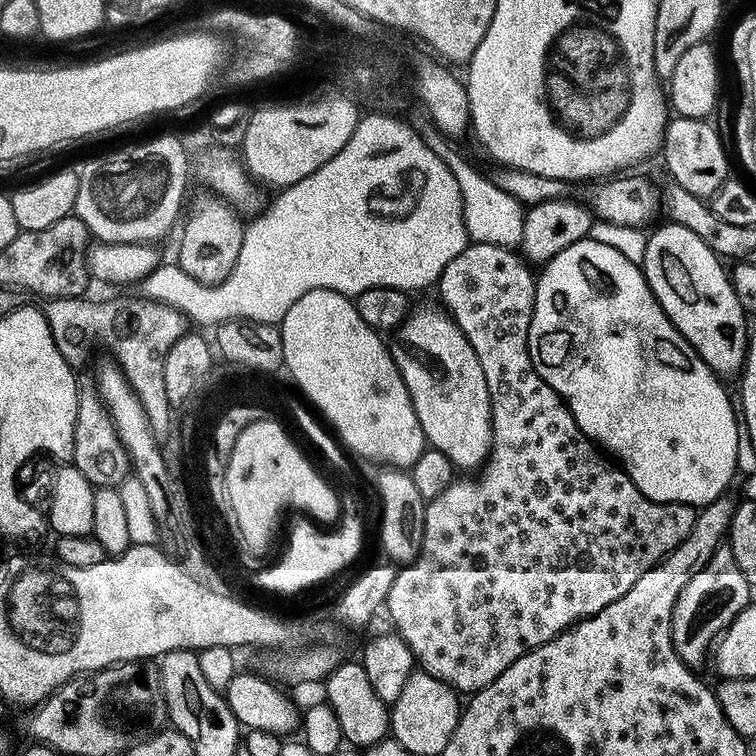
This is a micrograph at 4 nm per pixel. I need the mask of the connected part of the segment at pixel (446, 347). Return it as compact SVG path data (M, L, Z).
M432 304L405 315L394 336L400 341L391 345L392 359L411 396L425 441L446 454L457 469L481 467L492 443L492 408L474 346L447 311Z

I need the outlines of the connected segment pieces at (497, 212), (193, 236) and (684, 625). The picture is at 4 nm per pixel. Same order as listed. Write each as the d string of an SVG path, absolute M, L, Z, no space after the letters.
M427 115L411 117L412 129L450 166L450 174L454 174L454 182L458 182L458 190L462 194L462 210L464 225L468 231L469 241L477 244L497 244L503 248L515 249L523 237L525 205L518 198L511 197L504 189L500 189L491 175L483 176L458 149L453 141L439 131Z
M215 203L194 209L192 217L183 221L184 233L180 236L178 267L186 270L190 278L198 278L198 282L206 285L220 284L230 274L230 270L234 270L234 262L238 262L238 250L242 250L246 227L245 221L231 205Z
M726 546L717 548L710 562L701 564L695 574L682 586L672 611L672 641L678 658L689 668L699 669L704 659L709 659L714 645L724 631L732 625L734 618L742 614L742 610L753 599L753 589L748 587L742 570L738 570L738 562L734 562L734 554Z

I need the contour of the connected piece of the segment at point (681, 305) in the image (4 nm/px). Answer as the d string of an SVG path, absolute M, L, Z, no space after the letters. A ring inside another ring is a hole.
M673 222L665 223L648 236L642 267L650 290L672 325L713 372L721 377L739 373L748 349L750 321L734 292L729 269L726 266L724 269L725 261L693 230Z

